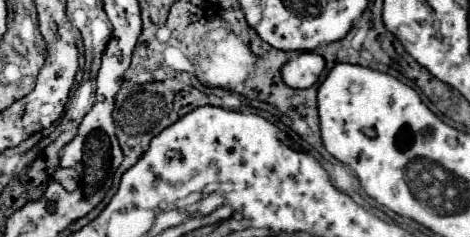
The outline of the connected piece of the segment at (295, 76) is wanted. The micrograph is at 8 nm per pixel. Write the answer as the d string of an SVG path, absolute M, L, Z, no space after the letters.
M301 53L297 59L287 61L281 69L283 83L293 89L307 89L311 87L325 67L325 59L317 53Z

